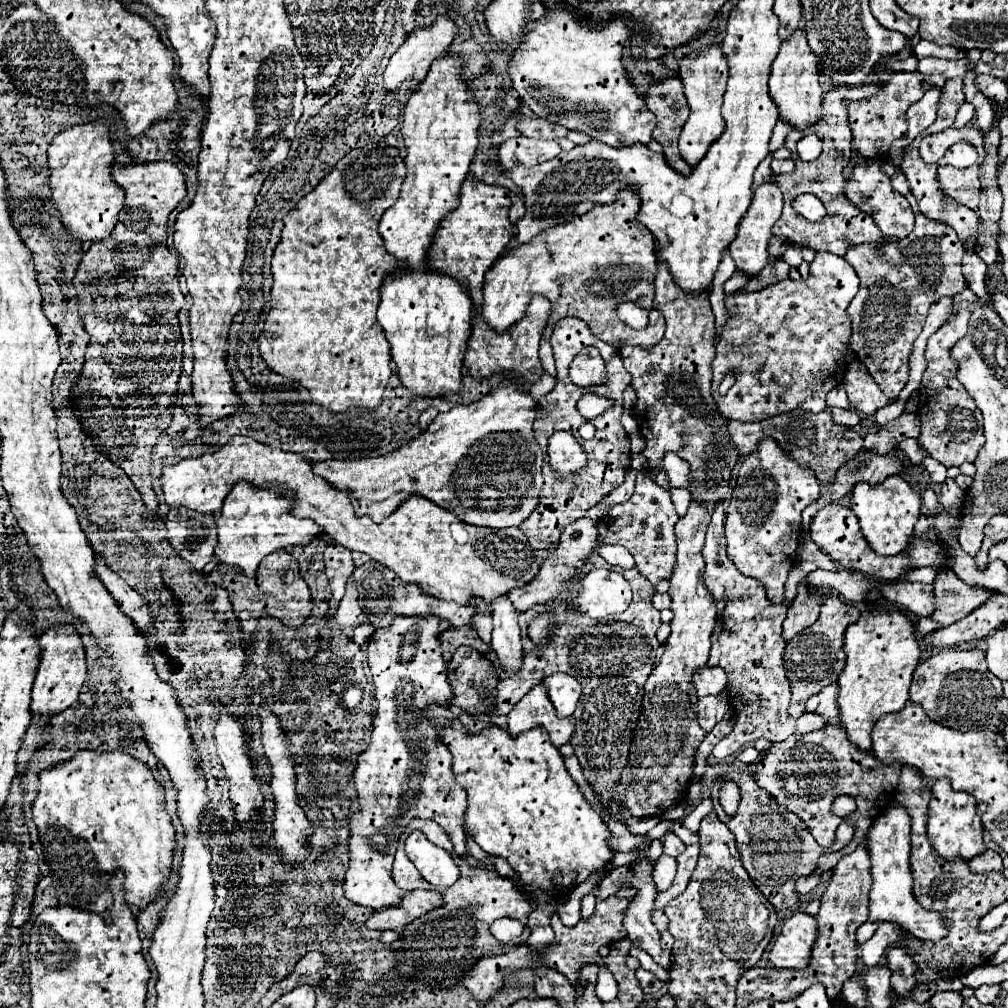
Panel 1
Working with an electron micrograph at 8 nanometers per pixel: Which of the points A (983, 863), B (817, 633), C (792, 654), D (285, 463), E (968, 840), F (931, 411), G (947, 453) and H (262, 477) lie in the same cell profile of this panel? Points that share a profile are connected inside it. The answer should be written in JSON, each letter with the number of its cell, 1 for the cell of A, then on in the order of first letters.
{"A":1,"B":2,"C":2,"D":3,"E":4,"F":5,"G":5,"H":3}

